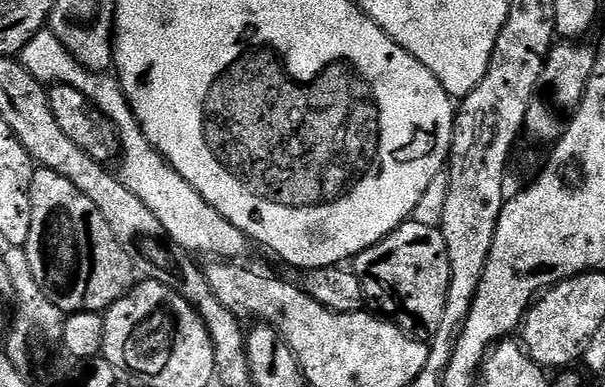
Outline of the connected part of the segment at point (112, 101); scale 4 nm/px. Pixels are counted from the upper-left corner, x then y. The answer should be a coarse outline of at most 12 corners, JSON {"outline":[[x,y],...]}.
{"outline":[[51,30],[21,65],[75,86],[117,128],[123,186],[190,254],[247,238],[151,146],[116,75],[88,72]]}

